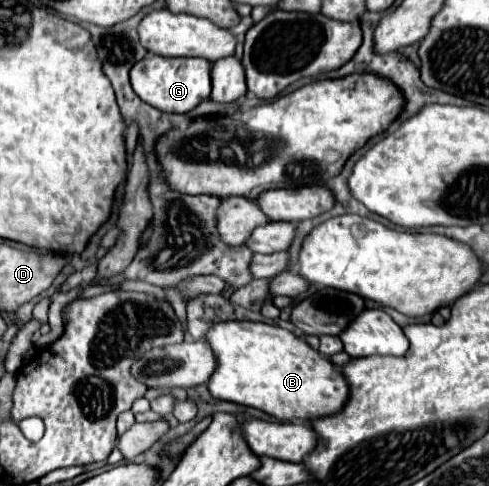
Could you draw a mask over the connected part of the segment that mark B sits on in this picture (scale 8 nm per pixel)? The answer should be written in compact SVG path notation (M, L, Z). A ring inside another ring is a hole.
M225 321L213 325L205 341L217 357L217 369L207 383L215 399L261 409L279 421L307 423L335 415L347 403L349 385L341 369L287 329L253 321Z

